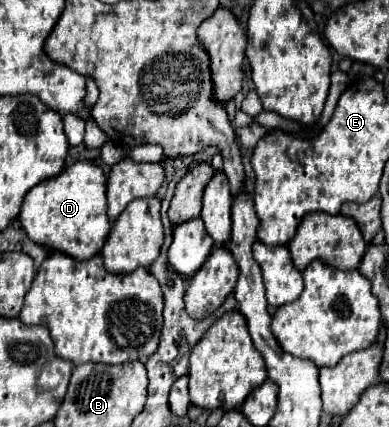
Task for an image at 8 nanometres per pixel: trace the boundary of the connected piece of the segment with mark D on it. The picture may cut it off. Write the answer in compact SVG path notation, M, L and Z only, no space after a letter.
M92 160L74 162L56 178L36 184L26 194L20 210L20 222L24 232L42 246L52 246L76 260L96 256L110 232L110 220L106 214L106 174Z

